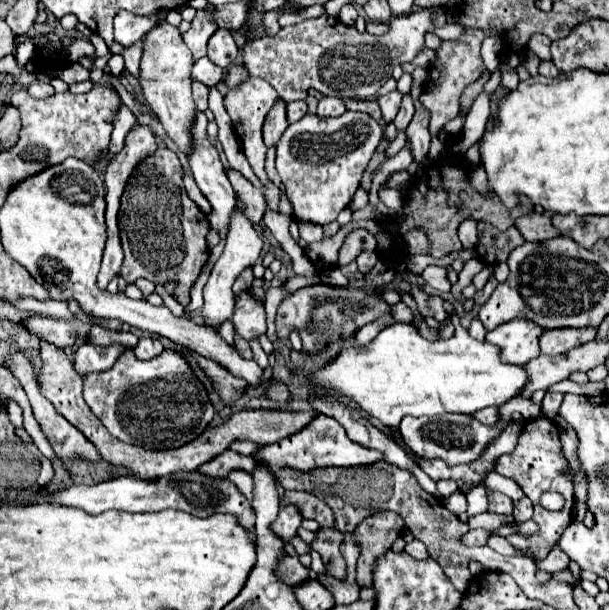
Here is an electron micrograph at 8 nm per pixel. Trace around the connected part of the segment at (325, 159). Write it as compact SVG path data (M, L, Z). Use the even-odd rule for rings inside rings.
M345 112L331 120L305 114L299 122L289 124L276 145L275 168L287 188L295 218L321 226L335 222L337 214L349 206L359 188L363 170L377 150L381 136L383 128L379 122L363 112Z

